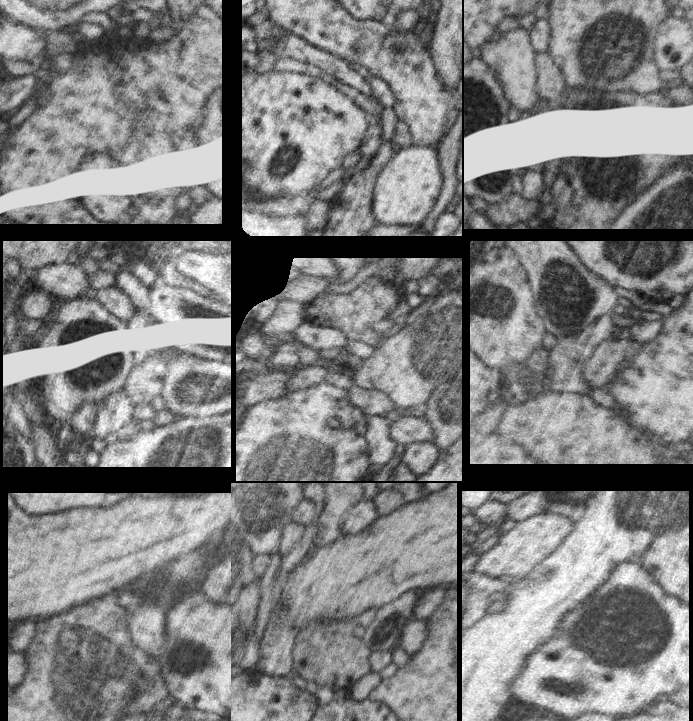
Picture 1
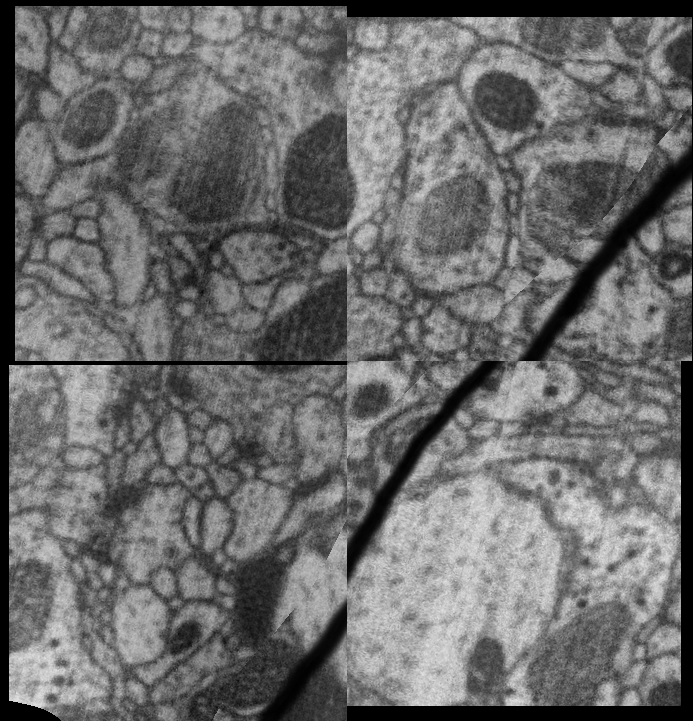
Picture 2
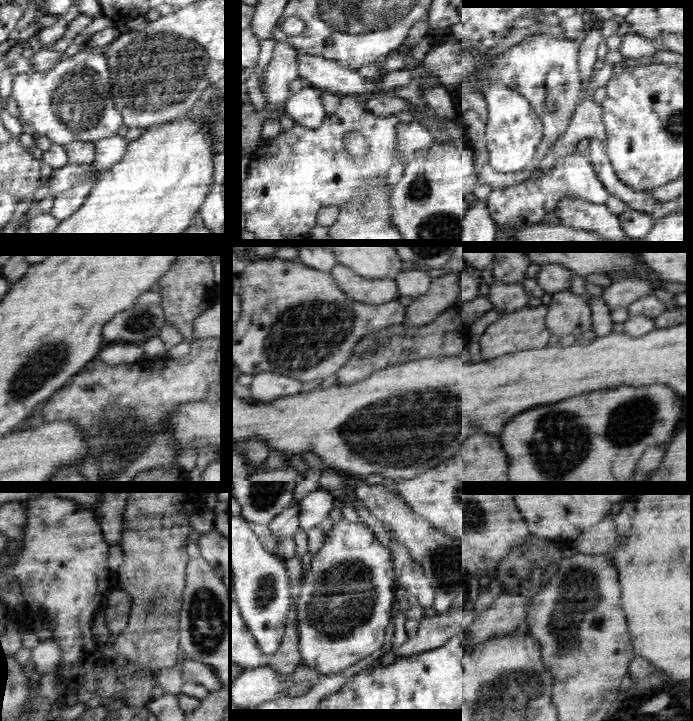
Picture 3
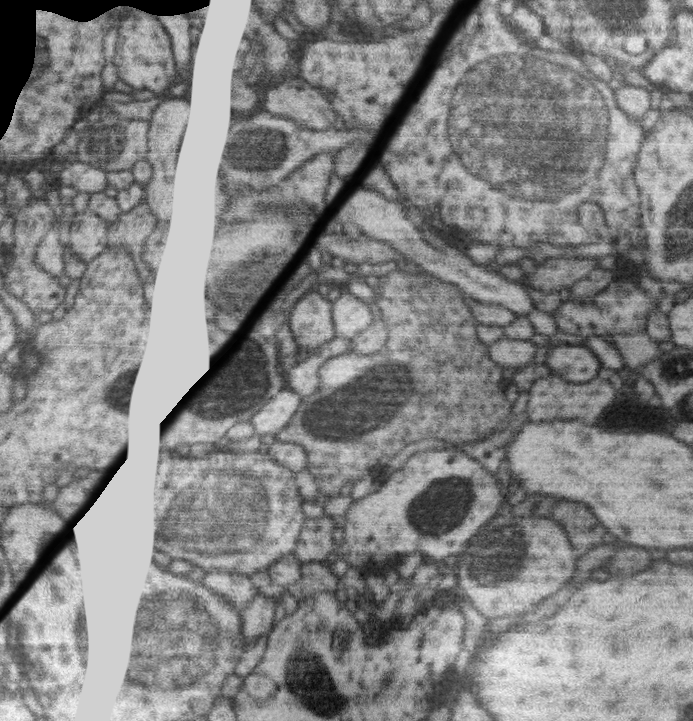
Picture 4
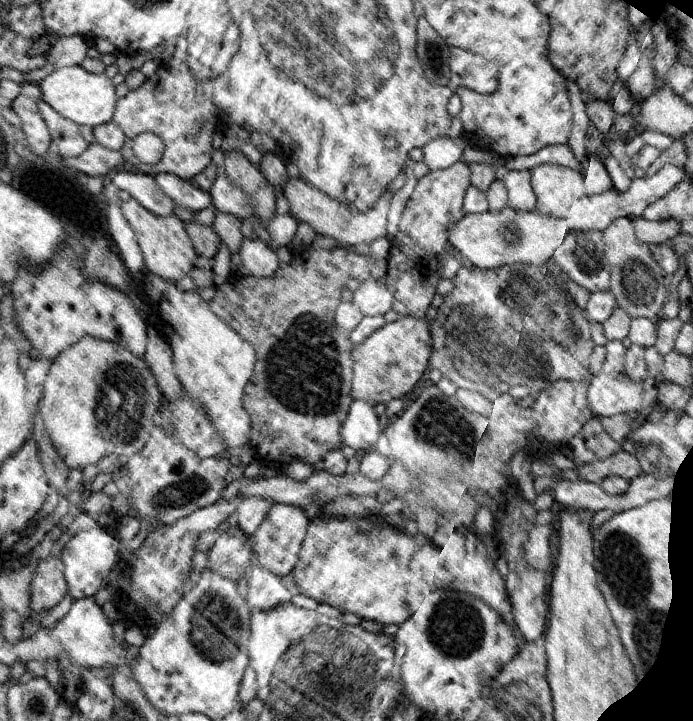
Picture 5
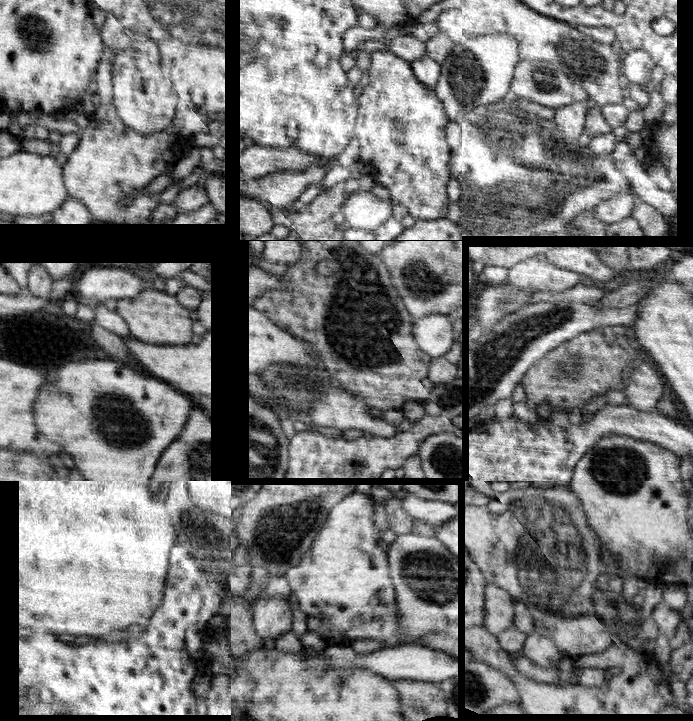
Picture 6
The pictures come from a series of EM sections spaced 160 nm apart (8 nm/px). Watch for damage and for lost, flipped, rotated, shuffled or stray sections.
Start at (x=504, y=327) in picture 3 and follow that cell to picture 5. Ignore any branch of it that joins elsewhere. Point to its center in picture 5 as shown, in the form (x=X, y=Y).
(x=166, y=245)

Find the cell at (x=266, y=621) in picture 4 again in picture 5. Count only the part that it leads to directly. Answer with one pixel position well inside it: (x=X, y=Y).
(x=265, y=592)

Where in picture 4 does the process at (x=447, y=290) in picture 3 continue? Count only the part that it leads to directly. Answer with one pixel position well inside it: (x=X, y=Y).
(x=558, y=273)

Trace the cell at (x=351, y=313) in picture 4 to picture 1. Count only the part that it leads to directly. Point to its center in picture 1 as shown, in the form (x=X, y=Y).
(x=513, y=58)

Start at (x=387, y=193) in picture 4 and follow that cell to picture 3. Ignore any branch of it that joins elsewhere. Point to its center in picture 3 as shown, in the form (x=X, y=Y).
(x=289, y=178)

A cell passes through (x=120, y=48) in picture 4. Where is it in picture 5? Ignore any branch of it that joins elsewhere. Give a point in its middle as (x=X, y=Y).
(x=685, y=202)

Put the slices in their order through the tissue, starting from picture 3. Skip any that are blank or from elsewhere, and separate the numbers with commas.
3, 1, 6, 5, 2, 4

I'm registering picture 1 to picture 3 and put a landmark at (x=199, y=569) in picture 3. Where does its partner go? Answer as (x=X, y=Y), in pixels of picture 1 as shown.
(x=170, y=298)

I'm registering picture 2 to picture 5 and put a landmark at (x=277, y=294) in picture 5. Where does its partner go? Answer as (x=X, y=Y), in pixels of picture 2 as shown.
(x=238, y=399)

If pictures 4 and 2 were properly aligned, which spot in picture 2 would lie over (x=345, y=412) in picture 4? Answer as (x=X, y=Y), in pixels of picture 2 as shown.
(x=328, y=311)

